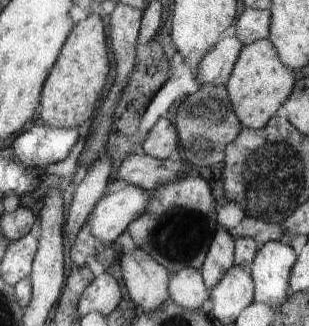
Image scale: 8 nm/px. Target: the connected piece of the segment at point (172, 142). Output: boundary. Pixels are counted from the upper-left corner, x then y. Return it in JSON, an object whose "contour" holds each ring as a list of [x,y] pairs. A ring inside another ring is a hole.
{"contour":[[[161,117],[155,123],[155,127],[149,131],[149,137],[143,143],[143,151],[145,151],[145,155],[167,161],[167,159],[175,159],[177,145],[181,145],[181,143],[177,141],[175,125],[167,117]]]}

